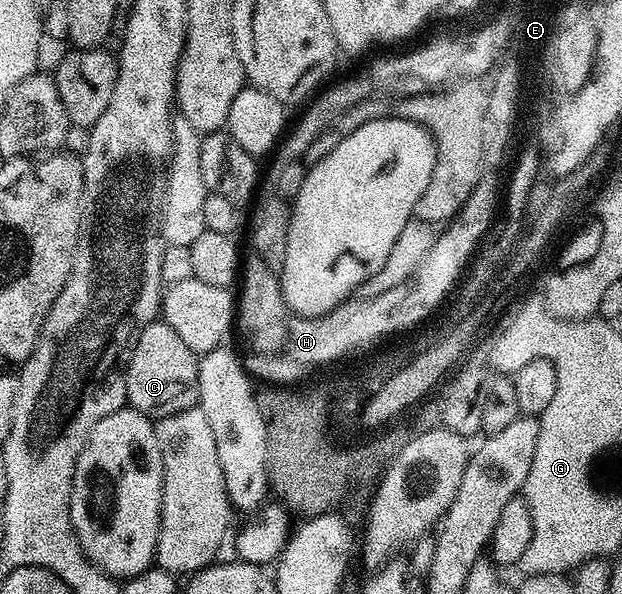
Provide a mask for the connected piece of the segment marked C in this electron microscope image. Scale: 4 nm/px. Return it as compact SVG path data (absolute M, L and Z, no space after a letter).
M156 321L141 329L123 376L130 410L140 411L152 420L164 419L198 404L199 359L165 322Z

